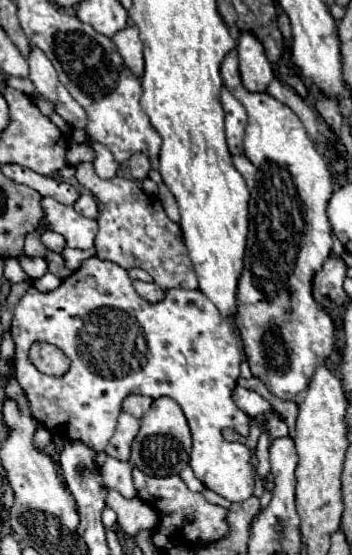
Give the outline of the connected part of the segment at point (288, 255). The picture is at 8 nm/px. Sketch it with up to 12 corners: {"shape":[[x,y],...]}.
{"shape":[[248,93],[250,199],[236,327],[294,401],[334,351],[312,297],[332,257],[328,161],[298,115]]}

